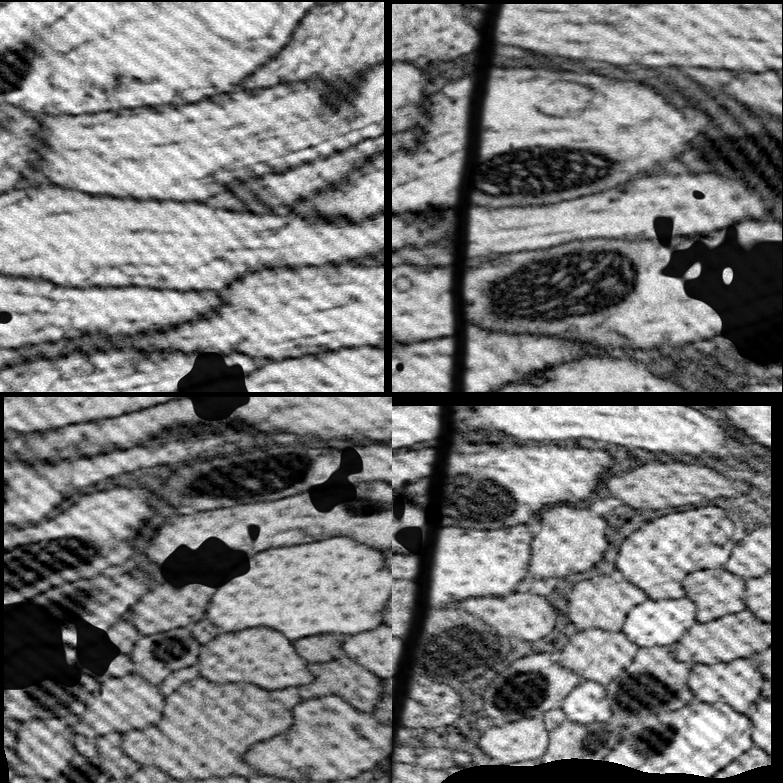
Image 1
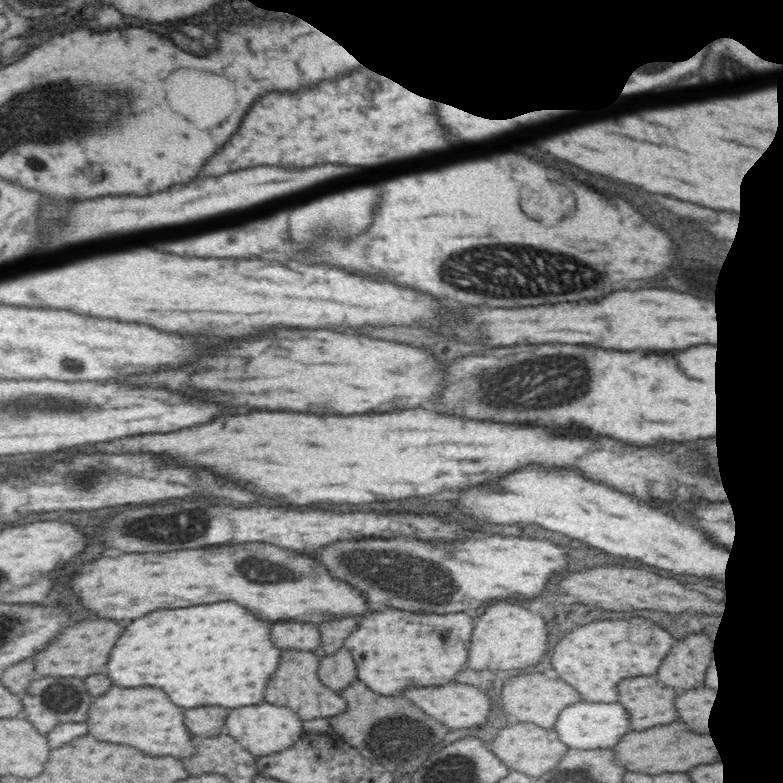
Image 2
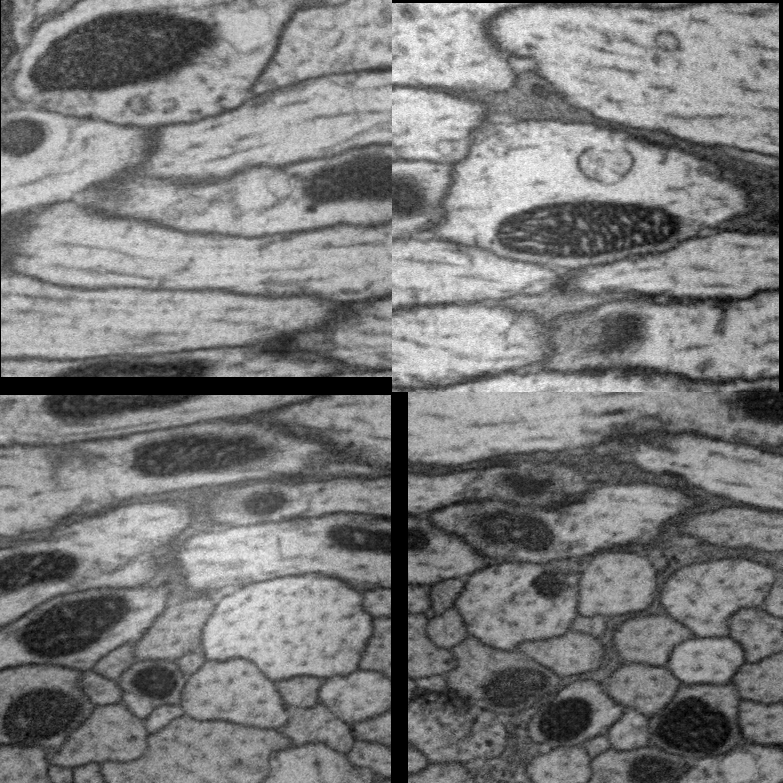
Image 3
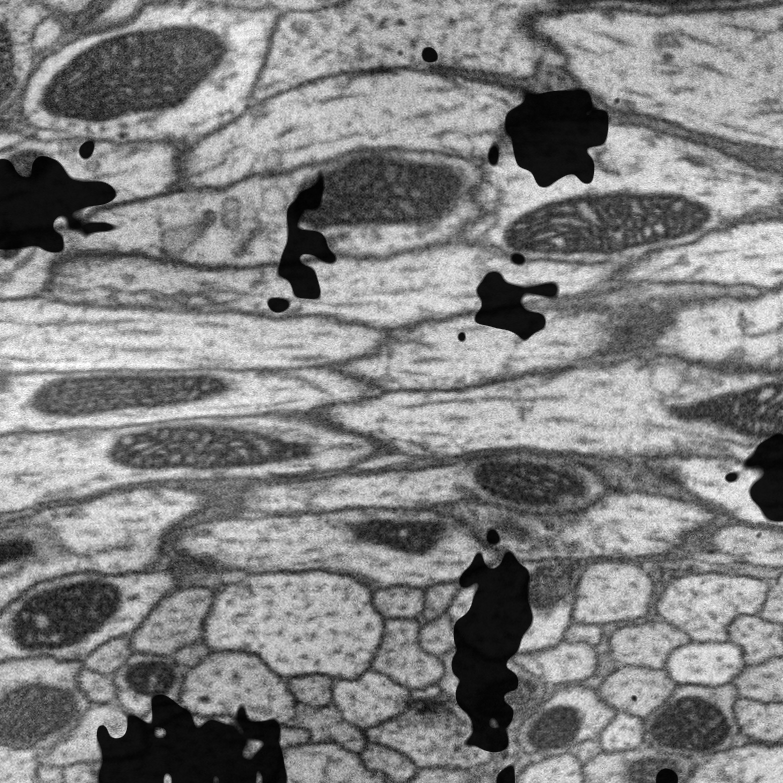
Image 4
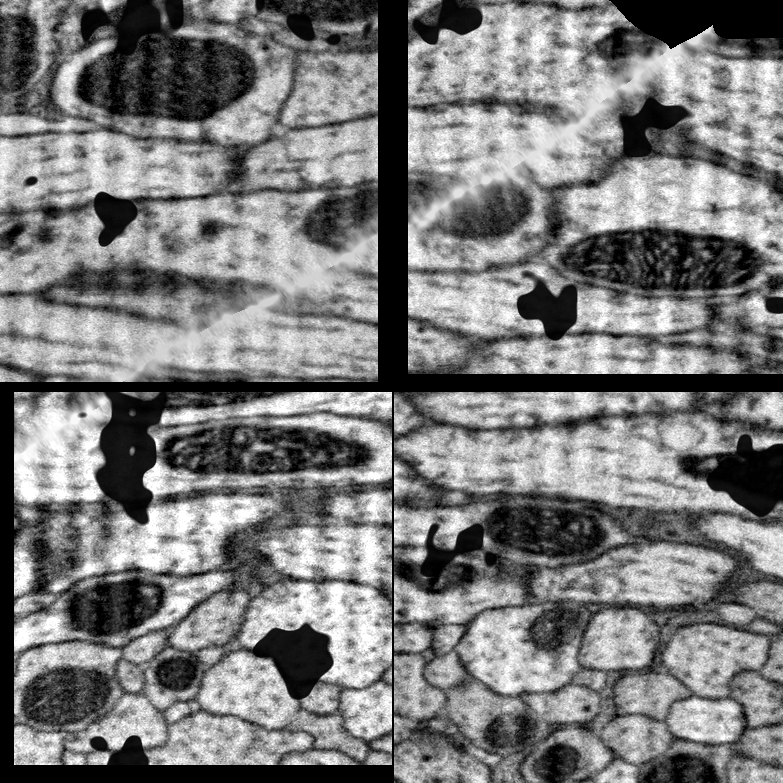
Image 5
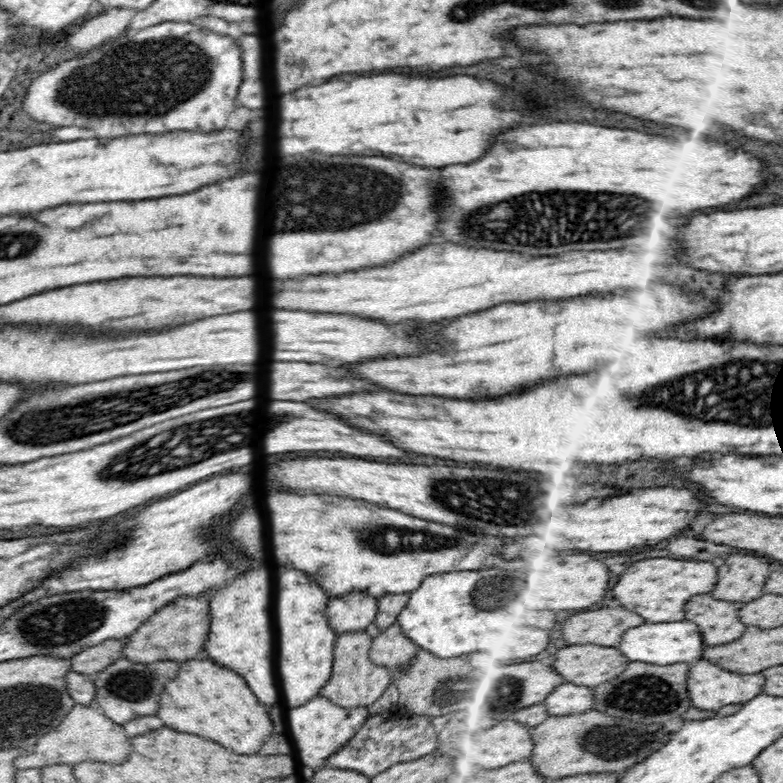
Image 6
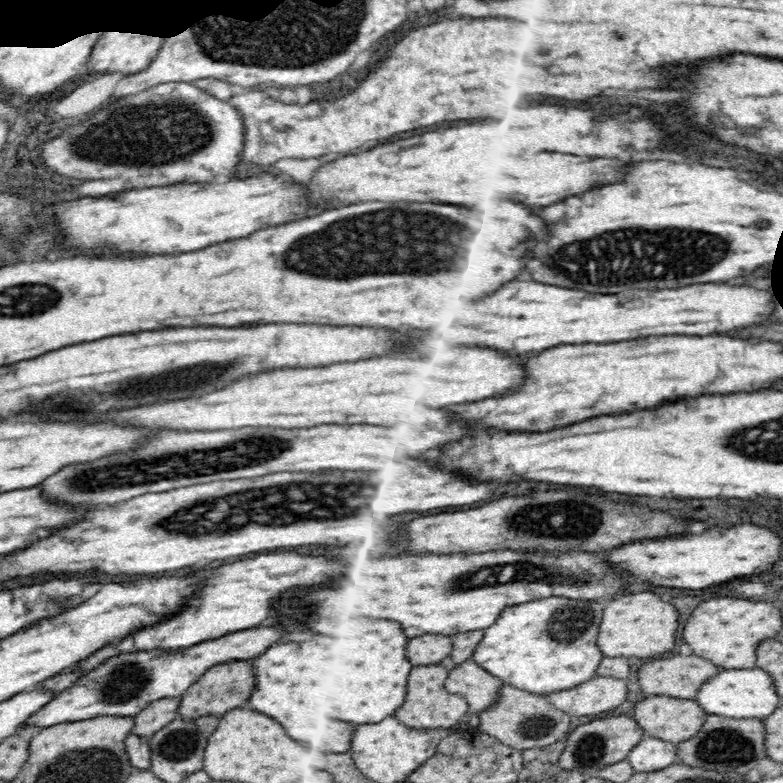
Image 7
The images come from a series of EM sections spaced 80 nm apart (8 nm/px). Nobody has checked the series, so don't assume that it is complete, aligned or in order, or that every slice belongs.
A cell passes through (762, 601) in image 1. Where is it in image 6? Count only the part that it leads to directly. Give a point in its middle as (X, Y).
(771, 611)

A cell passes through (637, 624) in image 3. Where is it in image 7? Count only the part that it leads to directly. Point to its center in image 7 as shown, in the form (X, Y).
(681, 677)

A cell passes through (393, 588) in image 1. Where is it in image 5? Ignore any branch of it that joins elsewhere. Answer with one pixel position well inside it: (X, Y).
(406, 693)

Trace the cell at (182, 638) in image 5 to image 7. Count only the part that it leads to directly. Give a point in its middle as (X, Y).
(227, 686)

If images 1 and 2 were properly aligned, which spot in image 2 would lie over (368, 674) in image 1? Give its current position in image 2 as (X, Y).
(241, 749)

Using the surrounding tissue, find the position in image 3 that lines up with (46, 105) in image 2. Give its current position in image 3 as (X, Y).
(88, 48)

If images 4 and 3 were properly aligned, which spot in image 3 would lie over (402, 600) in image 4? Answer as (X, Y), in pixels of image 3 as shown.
(416, 600)

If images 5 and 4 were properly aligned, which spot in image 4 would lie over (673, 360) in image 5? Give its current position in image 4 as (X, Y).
(646, 319)

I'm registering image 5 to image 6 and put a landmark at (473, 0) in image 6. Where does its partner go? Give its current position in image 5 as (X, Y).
(627, 40)

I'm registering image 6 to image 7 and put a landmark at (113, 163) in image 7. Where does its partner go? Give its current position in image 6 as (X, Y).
(113, 108)

